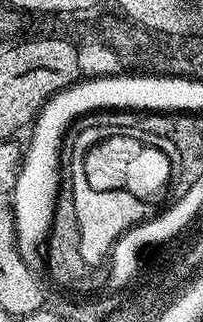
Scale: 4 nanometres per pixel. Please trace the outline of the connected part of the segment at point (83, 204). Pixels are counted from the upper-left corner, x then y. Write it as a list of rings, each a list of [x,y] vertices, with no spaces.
[[[80,163],[73,167],[70,178],[73,185],[75,214],[78,215],[79,245],[83,245],[84,257],[88,258],[88,261],[103,266],[106,261],[104,251],[110,249],[108,245],[111,244],[112,237],[117,238],[122,235],[122,231],[130,231],[149,219],[149,202],[132,195],[126,188],[96,191],[86,181],[84,166]]]

